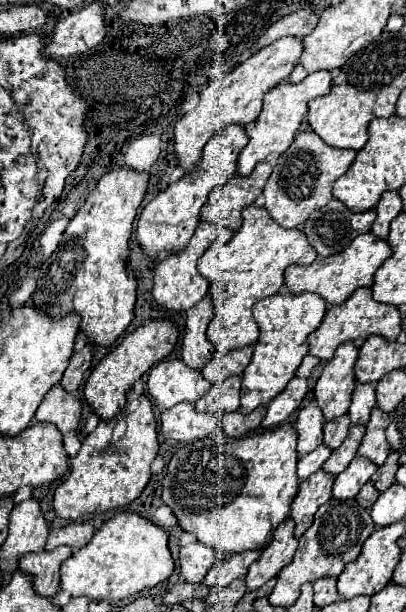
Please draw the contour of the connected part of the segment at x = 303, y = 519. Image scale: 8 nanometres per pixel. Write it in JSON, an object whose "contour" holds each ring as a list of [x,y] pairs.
{"contour":[[[323,469],[313,473],[309,479],[301,481],[299,493],[293,499],[289,513],[289,517],[295,521],[295,537],[301,537],[311,527],[317,507],[331,499],[333,483],[335,475],[329,475]]]}

